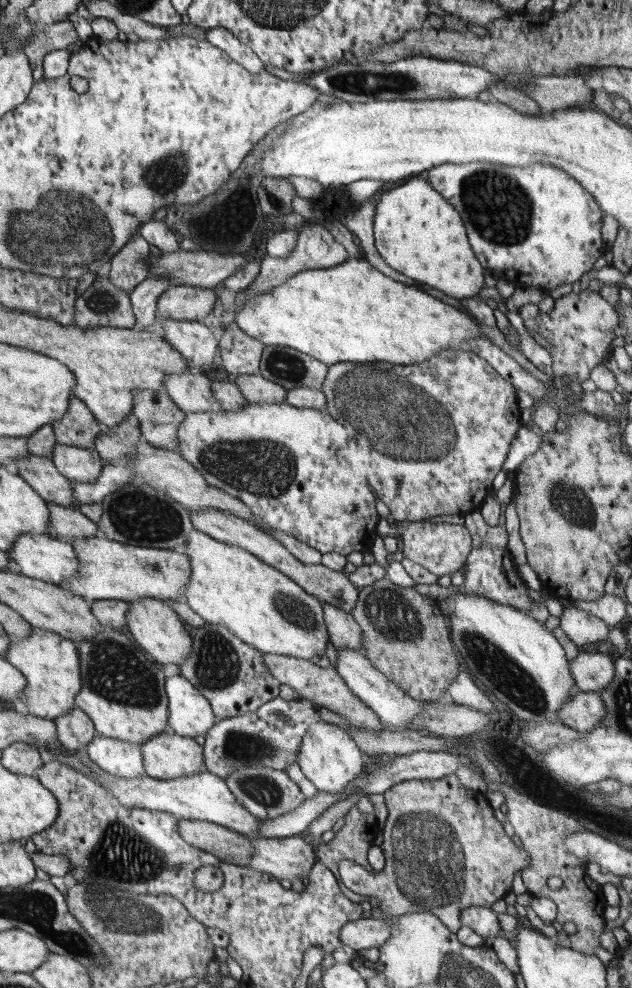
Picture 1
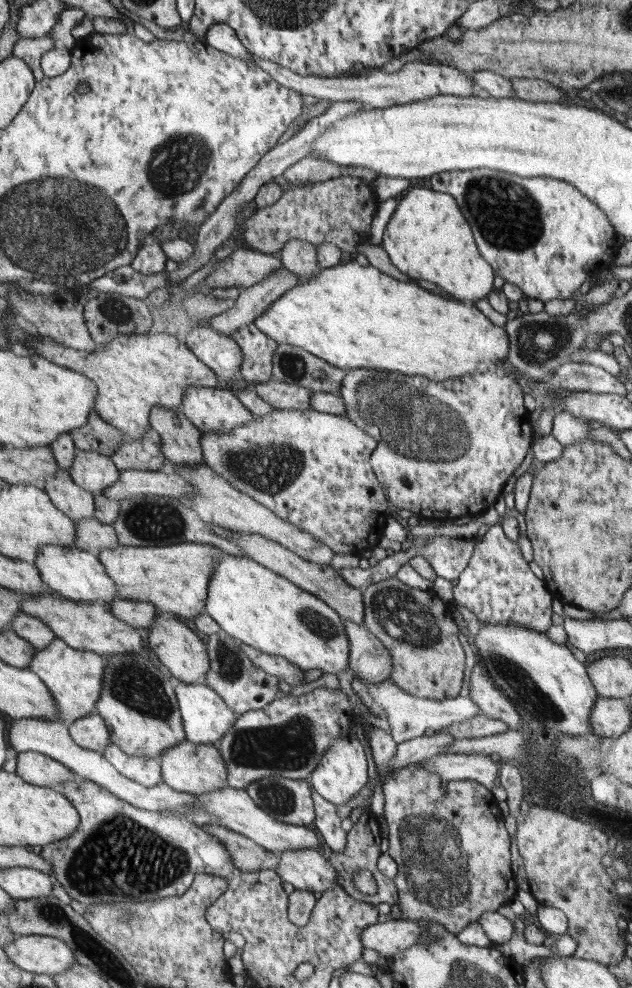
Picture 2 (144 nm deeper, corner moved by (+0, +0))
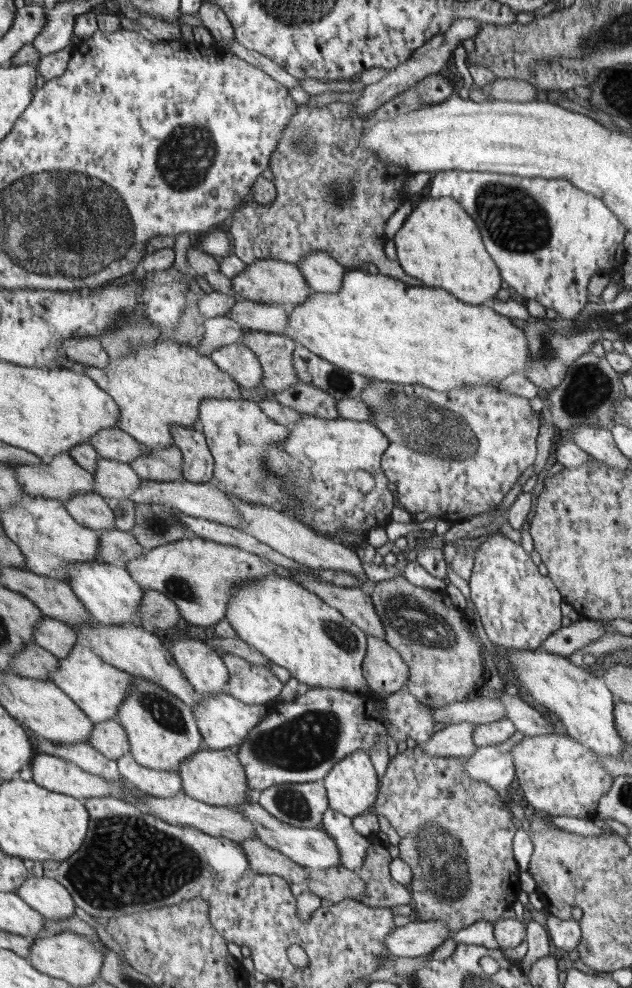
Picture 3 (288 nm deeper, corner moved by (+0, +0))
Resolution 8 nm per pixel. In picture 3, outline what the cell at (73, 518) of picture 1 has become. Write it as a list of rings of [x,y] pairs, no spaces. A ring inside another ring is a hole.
[[[105,530],[99,534],[99,560],[113,564],[117,568],[125,568],[125,564],[133,558],[139,558],[145,548],[135,542],[129,532]]]

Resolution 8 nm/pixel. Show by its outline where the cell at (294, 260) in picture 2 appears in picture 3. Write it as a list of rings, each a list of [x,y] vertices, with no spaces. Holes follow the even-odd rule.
[[[313,252],[295,264],[313,292],[339,292],[347,268],[337,264],[325,252]]]

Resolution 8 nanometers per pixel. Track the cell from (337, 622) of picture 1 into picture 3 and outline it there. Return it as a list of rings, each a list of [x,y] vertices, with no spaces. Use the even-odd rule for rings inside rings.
[[[367,636],[367,656],[363,660],[363,676],[371,686],[371,692],[389,696],[399,692],[409,682],[409,666],[403,662],[397,650],[385,640]]]

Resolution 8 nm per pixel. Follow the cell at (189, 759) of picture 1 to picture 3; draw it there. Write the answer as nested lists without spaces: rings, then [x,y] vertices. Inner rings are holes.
[[[199,750],[179,764],[177,774],[183,780],[183,794],[205,804],[235,808],[255,798],[253,790],[247,786],[247,772],[239,762],[239,756],[231,750]]]

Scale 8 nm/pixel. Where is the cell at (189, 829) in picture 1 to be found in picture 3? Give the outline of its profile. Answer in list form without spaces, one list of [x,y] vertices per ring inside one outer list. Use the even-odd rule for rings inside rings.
[[[249,838],[239,842],[243,848],[251,868],[257,874],[267,874],[267,876],[283,876],[285,880],[291,880],[293,886],[305,886],[309,874],[303,866],[295,864],[291,858],[283,856],[279,850],[269,848],[267,844],[259,842],[257,838]]]

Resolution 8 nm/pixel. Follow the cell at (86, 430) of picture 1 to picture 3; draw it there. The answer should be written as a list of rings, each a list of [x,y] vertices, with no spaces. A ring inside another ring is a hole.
[[[103,428],[89,440],[89,444],[97,450],[97,456],[101,460],[113,460],[123,464],[135,462],[149,452],[149,448],[145,448],[131,434],[119,428]]]

